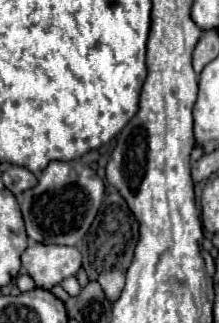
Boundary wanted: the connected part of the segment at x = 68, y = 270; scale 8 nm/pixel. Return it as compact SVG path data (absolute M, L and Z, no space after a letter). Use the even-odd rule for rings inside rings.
M31 244L21 254L21 262L37 288L51 290L55 284L77 274L81 268L81 254L71 246Z

